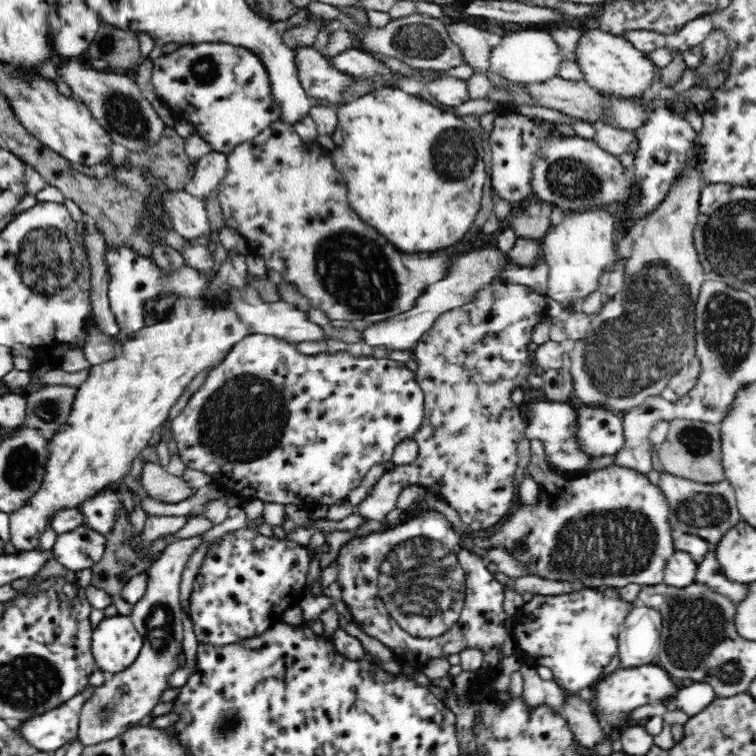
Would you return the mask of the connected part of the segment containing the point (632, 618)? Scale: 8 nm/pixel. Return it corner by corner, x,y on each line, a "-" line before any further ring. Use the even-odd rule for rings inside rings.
637,605
619,629
618,669
656,663
661,631
660,614
653,609

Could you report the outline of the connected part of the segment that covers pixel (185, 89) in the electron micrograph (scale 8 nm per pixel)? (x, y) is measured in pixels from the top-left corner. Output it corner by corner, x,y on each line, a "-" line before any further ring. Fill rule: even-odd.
201,42
183,45
174,52
164,53
153,60
151,81
157,94
177,120
196,126
197,135
212,145
213,151
228,154
240,144
249,142
268,126
280,120
269,87
269,74
252,50
227,42

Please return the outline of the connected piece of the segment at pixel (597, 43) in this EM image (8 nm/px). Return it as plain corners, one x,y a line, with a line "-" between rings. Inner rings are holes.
598,29
584,31
573,50
573,60
578,64
583,80
601,93
622,97
640,97
651,92
650,84
656,82
652,74
653,62
646,54
636,50
630,41

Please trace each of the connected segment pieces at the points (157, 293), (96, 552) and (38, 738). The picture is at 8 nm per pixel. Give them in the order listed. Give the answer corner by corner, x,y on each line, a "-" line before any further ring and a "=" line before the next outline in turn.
105,243
105,247
106,256
104,256
104,261
106,261
106,270
108,273
107,297
109,298
111,311
116,317
120,331
122,331
122,340
124,341
127,340
128,334
123,334
123,332
135,333
138,329
144,327
144,322
142,322
144,312
142,312
142,308
146,308
148,302
154,302
156,298
168,296
168,294
178,294
178,296
184,297
198,296
208,289
207,276
185,265
174,270
164,270
160,266
157,266
151,257
139,254
136,250
129,248
128,245
118,245
118,248
111,248
108,243
=
77,526
73,531
60,533
55,538
51,557
74,573
91,569
102,558
105,540
106,536
=
90,684
52,710
25,718
20,724
20,739
38,751
53,754
73,736
78,736
81,708
92,696
95,686

